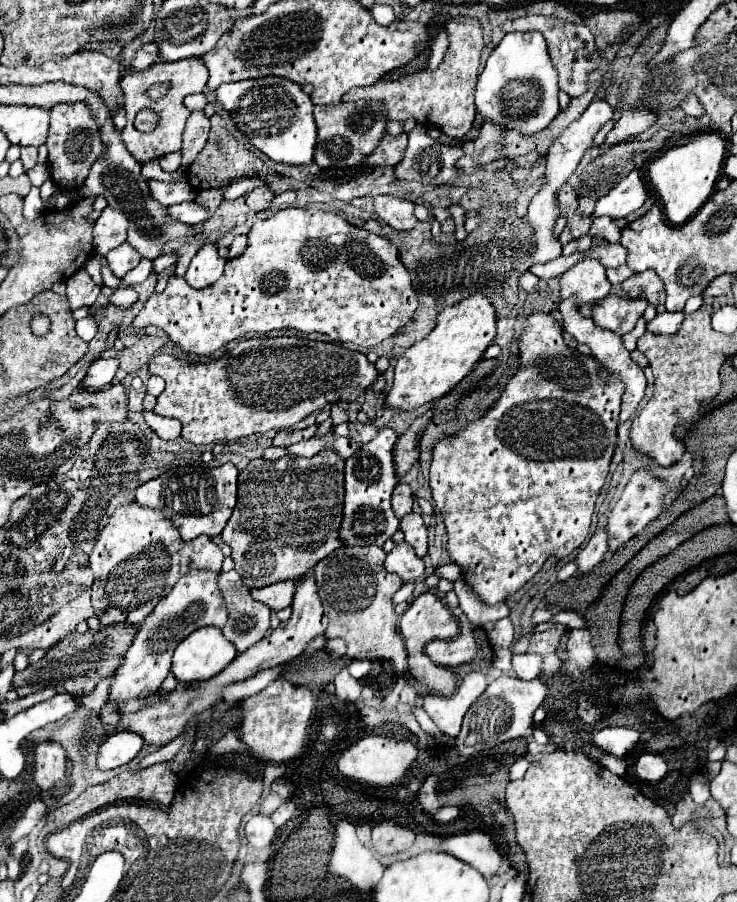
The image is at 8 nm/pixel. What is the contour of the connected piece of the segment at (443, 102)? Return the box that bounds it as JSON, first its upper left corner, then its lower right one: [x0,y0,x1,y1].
[342,17,484,139]

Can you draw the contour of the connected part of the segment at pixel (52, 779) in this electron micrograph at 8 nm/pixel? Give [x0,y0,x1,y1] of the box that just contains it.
[32,741,66,789]

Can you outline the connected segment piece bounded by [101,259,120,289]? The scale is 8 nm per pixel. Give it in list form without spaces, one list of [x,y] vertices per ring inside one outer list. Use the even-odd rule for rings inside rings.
[[[103,259],[101,262],[101,273],[105,286],[108,286],[112,289],[116,289],[120,286],[120,279],[115,277],[113,273],[110,272],[108,263],[105,259]]]

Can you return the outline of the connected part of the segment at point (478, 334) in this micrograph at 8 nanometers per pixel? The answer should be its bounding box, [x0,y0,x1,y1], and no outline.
[384,293,496,411]

